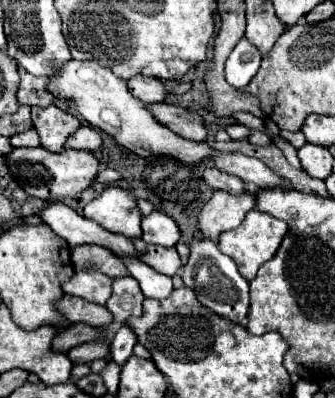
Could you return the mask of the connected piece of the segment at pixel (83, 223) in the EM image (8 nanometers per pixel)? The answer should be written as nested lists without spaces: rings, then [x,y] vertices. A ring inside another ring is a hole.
[[[63,202],[49,204],[41,212],[37,212],[37,216],[47,226],[51,226],[51,230],[57,236],[65,238],[71,248],[79,246],[79,244],[99,244],[99,246],[109,248],[117,256],[121,256],[121,254],[135,256],[135,250],[133,250],[133,244],[129,238],[111,234],[111,232],[99,228],[99,224],[77,214],[71,206],[63,204]]]

